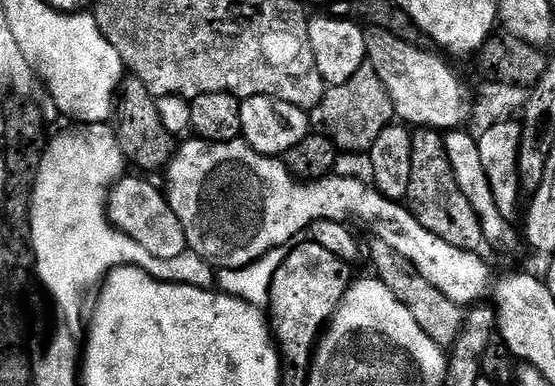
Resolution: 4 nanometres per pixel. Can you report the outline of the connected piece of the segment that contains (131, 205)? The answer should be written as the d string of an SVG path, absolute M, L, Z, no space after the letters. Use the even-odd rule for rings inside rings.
M129 177L120 179L111 188L107 209L112 223L134 241L141 243L154 257L168 259L189 250L184 223L176 216L177 208L168 202L167 194L161 188L159 191L150 180Z

